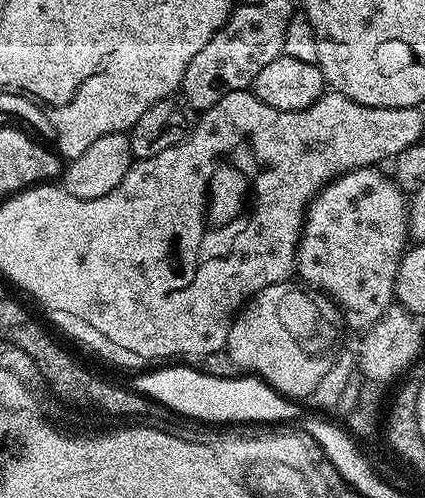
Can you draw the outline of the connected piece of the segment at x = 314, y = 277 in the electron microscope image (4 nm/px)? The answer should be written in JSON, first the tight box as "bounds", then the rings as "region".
{"bounds":[297,167,409,330],"region":[[[378,167],[358,168],[347,172],[344,176],[337,176],[315,195],[314,202],[307,207],[307,218],[303,222],[303,236],[299,240],[299,255],[297,257],[297,276],[304,285],[310,286],[318,291],[324,292],[339,305],[346,323],[355,328],[370,330],[382,320],[383,315],[393,307],[395,300],[395,283],[399,267],[403,261],[403,254],[409,247],[409,200],[402,188],[395,183],[394,179],[386,171]]]}

